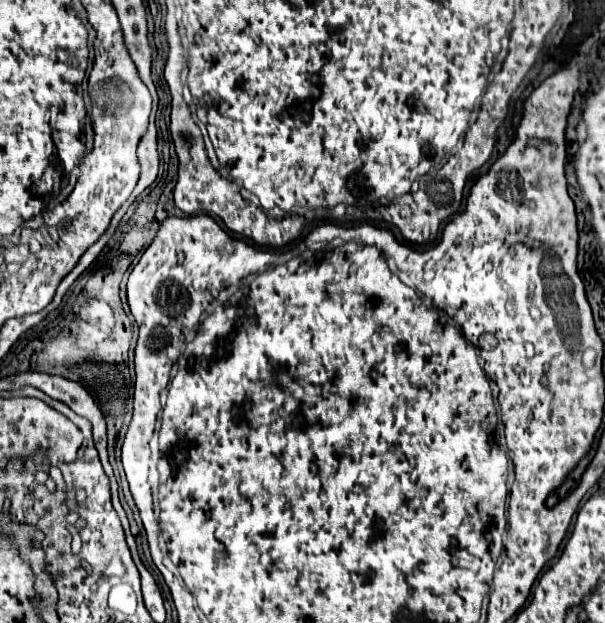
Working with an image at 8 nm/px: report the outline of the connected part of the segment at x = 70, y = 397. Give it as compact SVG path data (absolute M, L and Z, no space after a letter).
M57 376L57 400L65 402L73 412L77 412L79 416L87 418L93 424L93 440L95 440L95 446L99 450L101 464L105 468L105 474L111 480L111 486L117 486L117 480L115 480L113 470L111 470L111 464L107 460L105 418L103 418L101 410L97 408L97 404L93 402L93 398L89 396L89 392L79 382L73 382L73 380L67 380L67 378Z

